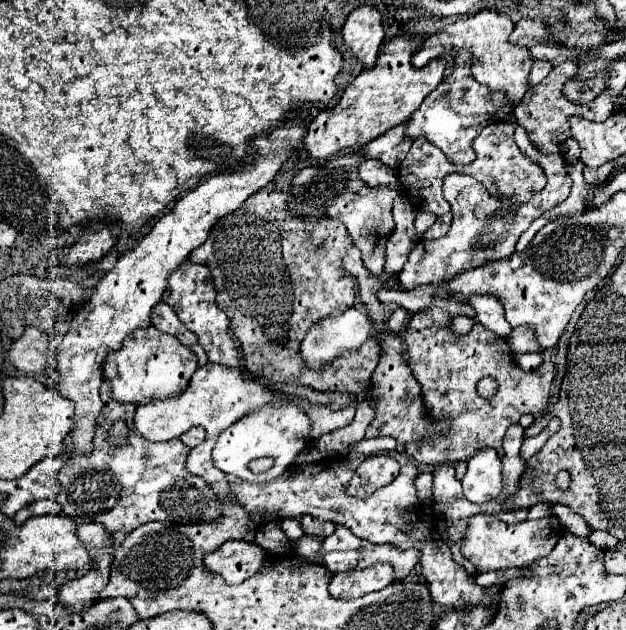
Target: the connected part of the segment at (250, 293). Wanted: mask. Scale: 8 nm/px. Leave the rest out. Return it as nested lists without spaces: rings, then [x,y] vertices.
[[[266,189],[250,195],[250,197],[246,199],[246,203],[244,203],[238,211],[228,213],[228,215],[224,215],[222,219],[216,221],[216,225],[212,227],[206,243],[200,245],[198,249],[194,249],[194,251],[190,253],[190,259],[206,259],[206,265],[210,267],[212,279],[214,279],[214,283],[216,283],[216,293],[218,293],[218,295],[216,295],[216,303],[218,303],[218,307],[220,307],[220,309],[228,315],[228,319],[230,319],[230,327],[232,327],[236,339],[238,339],[240,345],[242,345],[244,369],[246,369],[252,377],[268,383],[270,387],[276,385],[276,383],[298,383],[298,385],[306,385],[306,387],[316,389],[316,391],[338,391],[338,393],[348,393],[348,391],[352,391],[350,387],[360,387],[360,395],[362,395],[362,393],[368,389],[370,377],[372,377],[372,373],[374,373],[374,369],[376,369],[376,365],[378,365],[378,361],[380,361],[380,343],[378,343],[376,337],[368,337],[362,347],[338,355],[336,359],[332,359],[330,363],[326,363],[326,365],[320,367],[320,369],[310,369],[310,367],[306,365],[306,361],[302,359],[300,343],[302,343],[304,335],[308,333],[308,329],[312,329],[314,325],[318,325],[322,319],[326,319],[326,317],[336,317],[336,315],[340,315],[342,311],[346,311],[346,309],[350,309],[350,307],[354,305],[354,299],[356,299],[356,279],[354,279],[350,273],[346,273],[344,267],[342,267],[344,251],[352,245],[352,237],[348,235],[346,227],[344,227],[338,219],[322,219],[322,221],[310,223],[310,221],[304,221],[302,217],[296,217],[294,211],[288,207],[288,203],[290,203],[292,199],[294,199],[294,197],[292,197],[290,193],[284,193],[284,191],[266,191]]]

